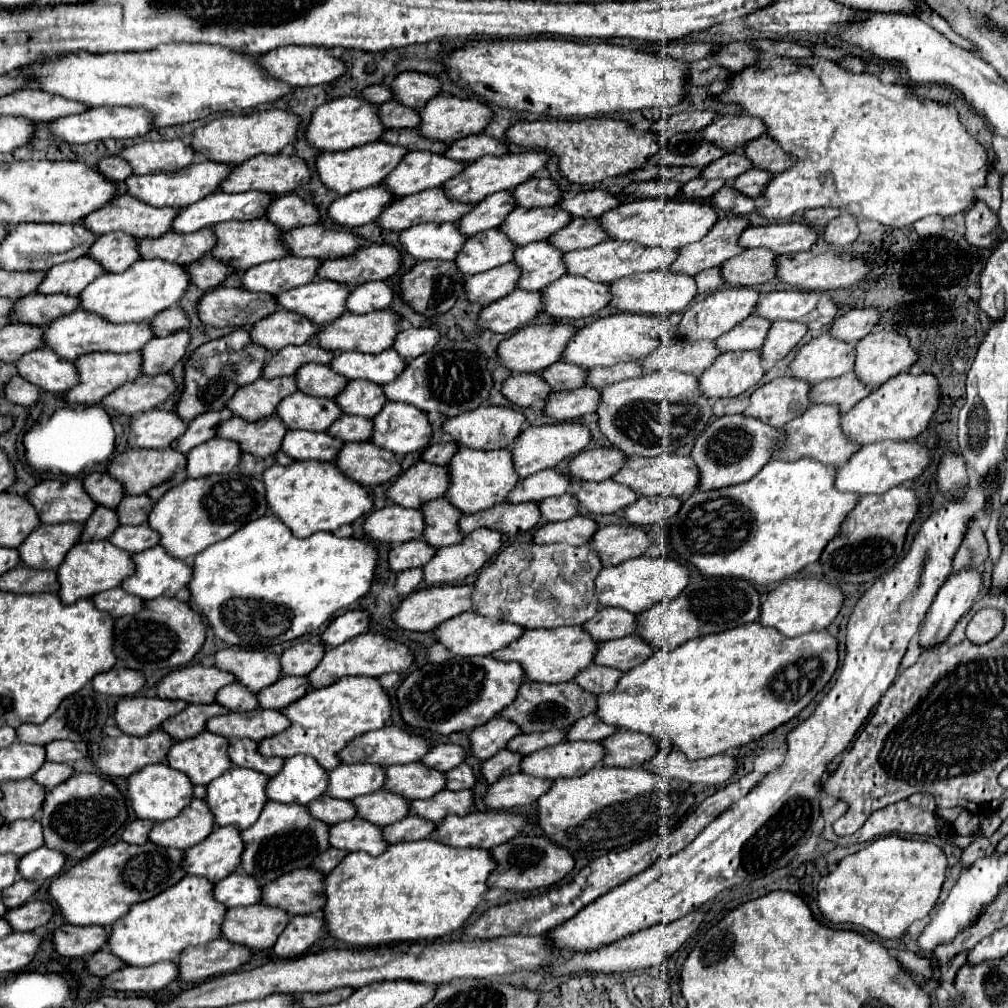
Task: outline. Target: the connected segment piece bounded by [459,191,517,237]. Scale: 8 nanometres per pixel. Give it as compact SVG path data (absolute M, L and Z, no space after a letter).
M501 191L493 193L481 203L477 203L461 221L459 221L459 231L463 231L467 237L473 237L475 233L499 227L505 221L505 215L513 211L515 199L511 191Z

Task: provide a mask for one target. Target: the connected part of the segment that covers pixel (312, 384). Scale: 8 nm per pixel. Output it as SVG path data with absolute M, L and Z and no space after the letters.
M321 363L303 365L295 377L303 393L331 397L331 399L337 397L349 383L349 379L341 379L341 375L337 375L335 371L329 371L329 365L321 365Z

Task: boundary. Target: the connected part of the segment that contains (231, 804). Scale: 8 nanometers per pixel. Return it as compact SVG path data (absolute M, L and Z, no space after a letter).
M231 767L221 777L213 779L207 785L207 803L215 815L215 823L221 827L223 825L237 825L239 829L251 827L259 819L259 813L267 803L265 783L269 783L267 775L261 775L259 771L249 771L243 767Z

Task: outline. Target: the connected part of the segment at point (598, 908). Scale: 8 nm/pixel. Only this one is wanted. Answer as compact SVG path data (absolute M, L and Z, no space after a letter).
M1003 471L991 475L989 481L949 495L941 509L921 525L903 561L891 573L877 579L857 601L847 623L847 657L839 679L813 715L787 735L785 761L767 773L743 799L709 823L683 851L663 859L663 863L653 863L549 931L545 937L553 951L589 953L649 925L671 923L715 899L723 889L731 889L747 879L765 877L795 857L799 847L811 837L813 823L821 815L819 797L827 765L847 749L871 709L879 705L883 693L895 681L911 637L919 631L939 587L951 575L951 563L967 533L969 521L987 509L989 499L997 491L993 487L995 479L1001 481Z

